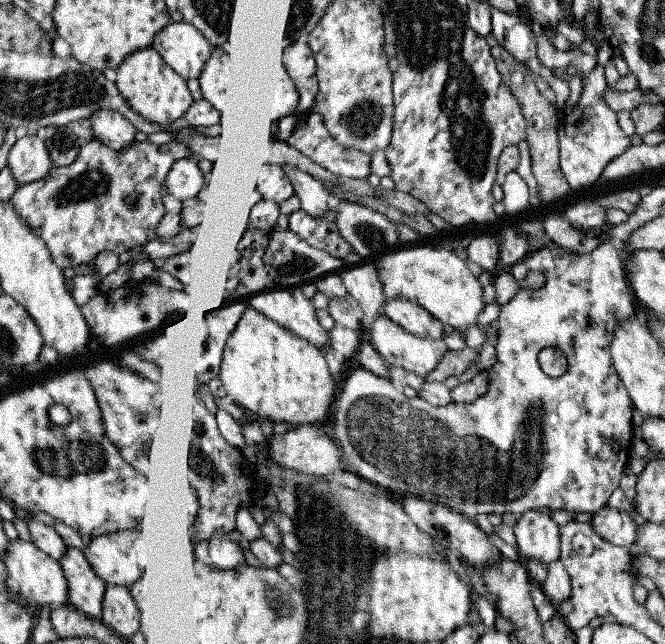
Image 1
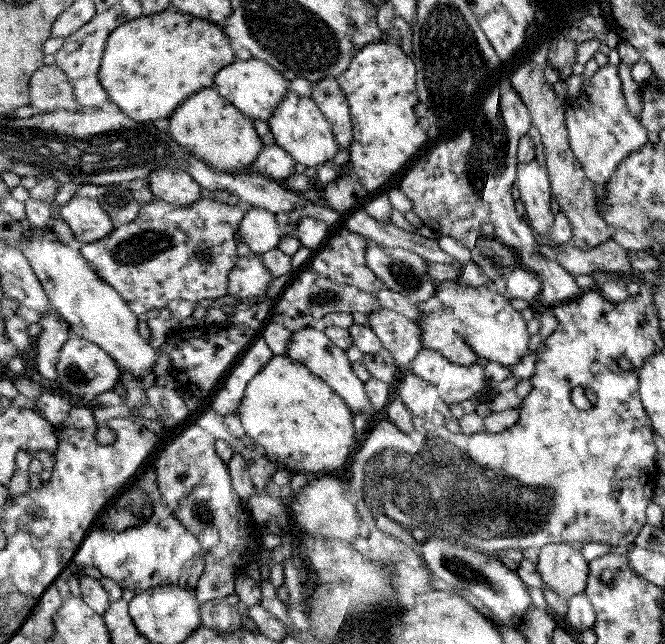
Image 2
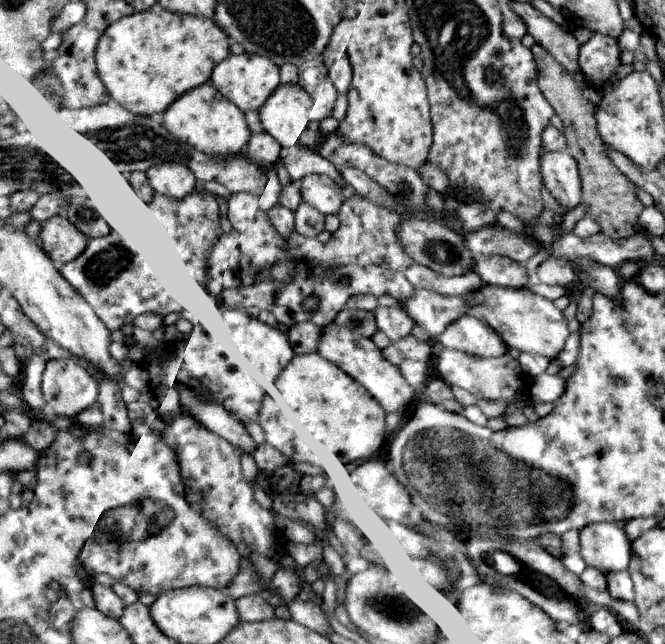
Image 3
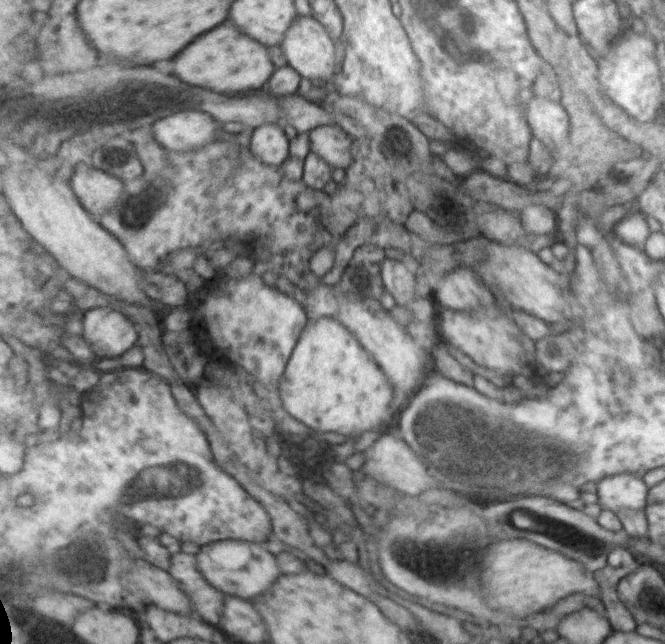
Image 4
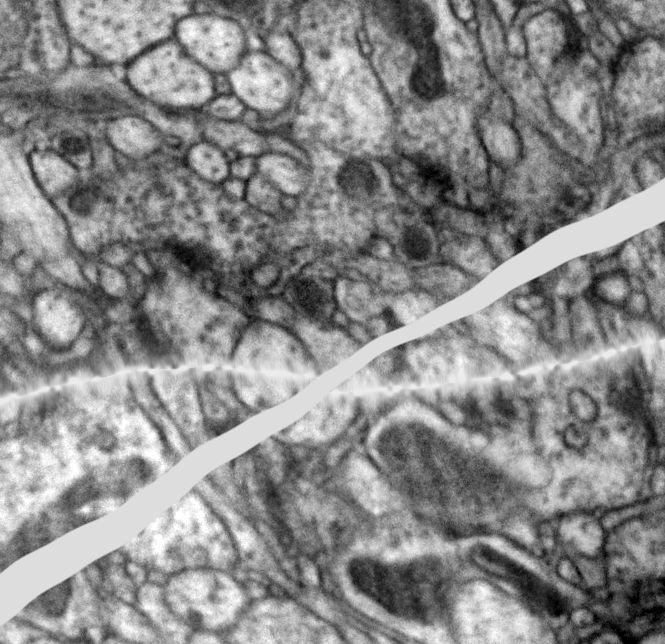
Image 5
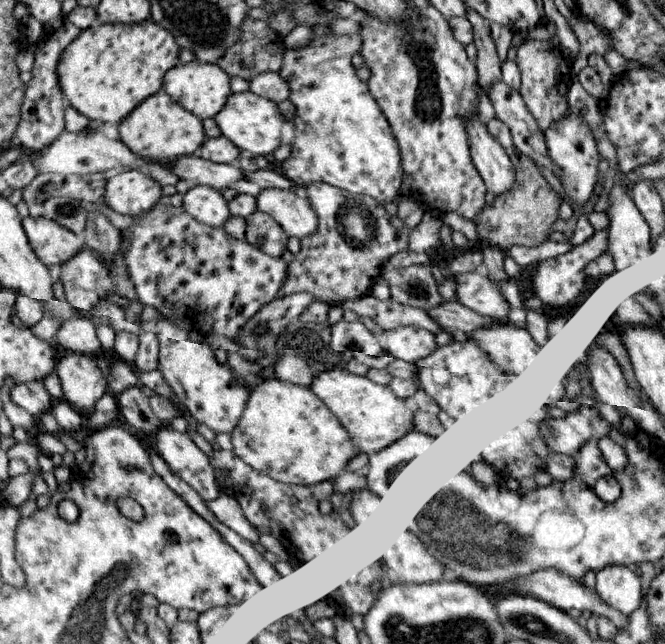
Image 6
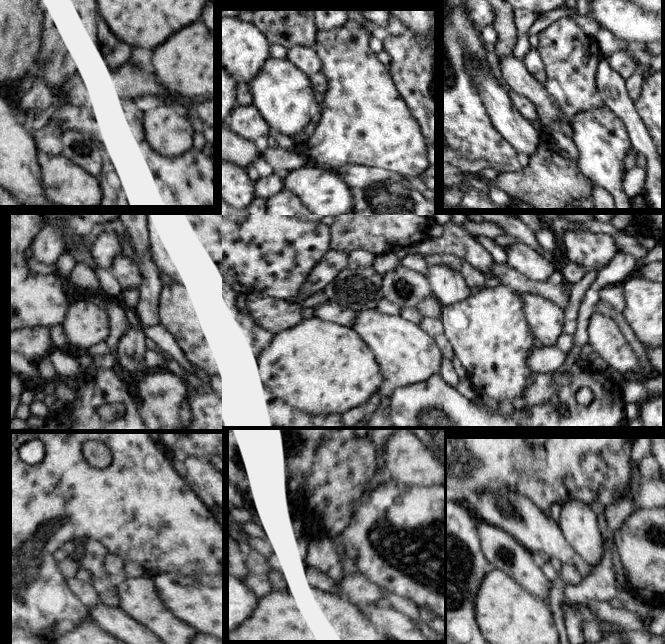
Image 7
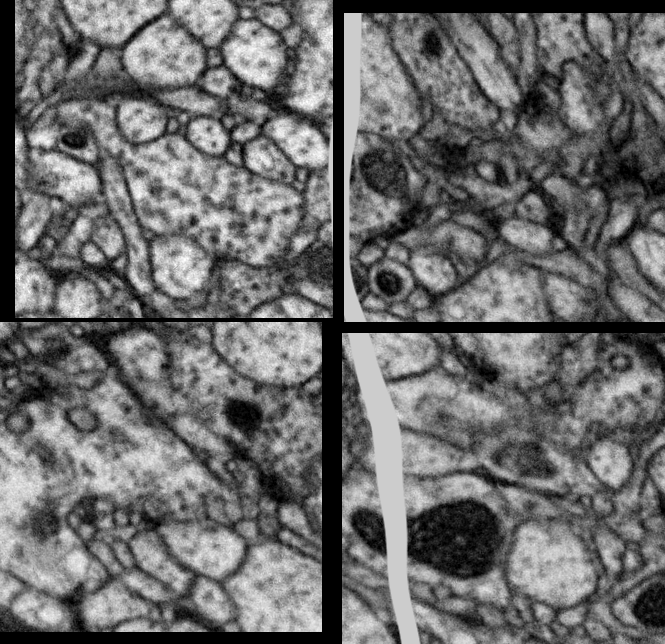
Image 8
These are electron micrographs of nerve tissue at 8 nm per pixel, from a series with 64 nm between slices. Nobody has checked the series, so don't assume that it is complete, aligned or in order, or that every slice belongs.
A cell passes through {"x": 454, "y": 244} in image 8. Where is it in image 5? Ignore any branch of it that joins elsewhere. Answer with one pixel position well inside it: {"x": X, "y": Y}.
{"x": 417, "y": 242}

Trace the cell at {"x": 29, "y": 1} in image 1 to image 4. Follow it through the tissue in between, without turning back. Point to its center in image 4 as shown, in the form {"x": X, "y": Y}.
{"x": 65, "y": 50}

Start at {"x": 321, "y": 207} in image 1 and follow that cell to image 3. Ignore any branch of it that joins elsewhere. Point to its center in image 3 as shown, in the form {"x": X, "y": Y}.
{"x": 299, "y": 161}

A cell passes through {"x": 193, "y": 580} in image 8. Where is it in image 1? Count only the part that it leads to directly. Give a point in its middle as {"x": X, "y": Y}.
{"x": 87, "y": 592}

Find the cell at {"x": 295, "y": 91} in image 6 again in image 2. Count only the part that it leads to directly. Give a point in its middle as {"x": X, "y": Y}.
{"x": 391, "y": 155}

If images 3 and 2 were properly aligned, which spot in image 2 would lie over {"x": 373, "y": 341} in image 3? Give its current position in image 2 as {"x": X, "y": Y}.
{"x": 349, "y": 355}

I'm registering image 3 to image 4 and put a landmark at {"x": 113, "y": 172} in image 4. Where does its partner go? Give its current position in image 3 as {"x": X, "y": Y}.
{"x": 83, "y": 230}

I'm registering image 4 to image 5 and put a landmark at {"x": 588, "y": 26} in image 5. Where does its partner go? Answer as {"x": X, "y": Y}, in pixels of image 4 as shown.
{"x": 642, "y": 9}

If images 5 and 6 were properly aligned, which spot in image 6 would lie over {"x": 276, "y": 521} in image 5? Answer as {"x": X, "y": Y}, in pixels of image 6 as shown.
{"x": 291, "y": 555}

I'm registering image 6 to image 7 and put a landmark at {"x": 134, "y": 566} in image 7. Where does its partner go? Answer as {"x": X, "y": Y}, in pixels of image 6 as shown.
{"x": 183, "y": 609}

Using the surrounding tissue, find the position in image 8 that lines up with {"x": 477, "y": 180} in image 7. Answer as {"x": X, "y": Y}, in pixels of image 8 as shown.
{"x": 463, "y": 155}

